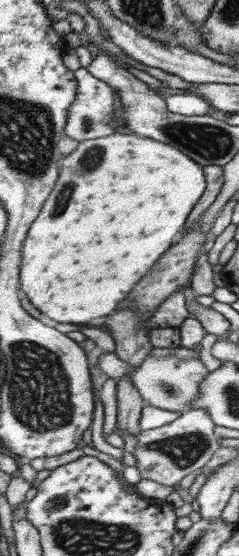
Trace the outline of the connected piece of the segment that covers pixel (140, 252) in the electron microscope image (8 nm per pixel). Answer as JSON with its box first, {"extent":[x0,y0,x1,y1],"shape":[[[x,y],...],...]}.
{"extent":[20,132,206,326],"shape":[[[117,132],[109,136],[105,135],[94,139],[82,140],[79,142],[75,152],[71,152],[67,158],[63,158],[57,184],[51,190],[47,202],[43,204],[43,210],[39,212],[39,218],[35,218],[35,222],[31,224],[31,228],[27,232],[27,238],[25,238],[25,244],[23,244],[23,262],[21,262],[20,266],[20,288],[23,288],[23,292],[27,292],[25,296],[29,298],[29,302],[41,314],[58,323],[63,322],[63,324],[83,326],[86,322],[95,318],[111,316],[111,314],[117,311],[115,310],[117,304],[135,286],[135,282],[139,282],[145,276],[145,272],[157,262],[157,258],[171,246],[173,236],[177,232],[185,230],[183,224],[185,224],[189,212],[193,211],[193,206],[202,198],[205,188],[206,177],[203,166],[170,144],[159,142],[149,137],[139,136],[135,133],[121,134]]]}

